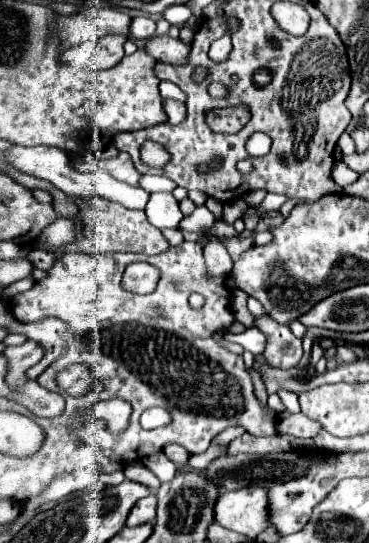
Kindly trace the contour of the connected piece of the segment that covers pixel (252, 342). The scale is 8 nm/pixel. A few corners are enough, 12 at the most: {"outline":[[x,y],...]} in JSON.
{"outline":[[256,327],[244,333],[224,333],[226,341],[238,343],[244,351],[260,355],[264,335]]}

